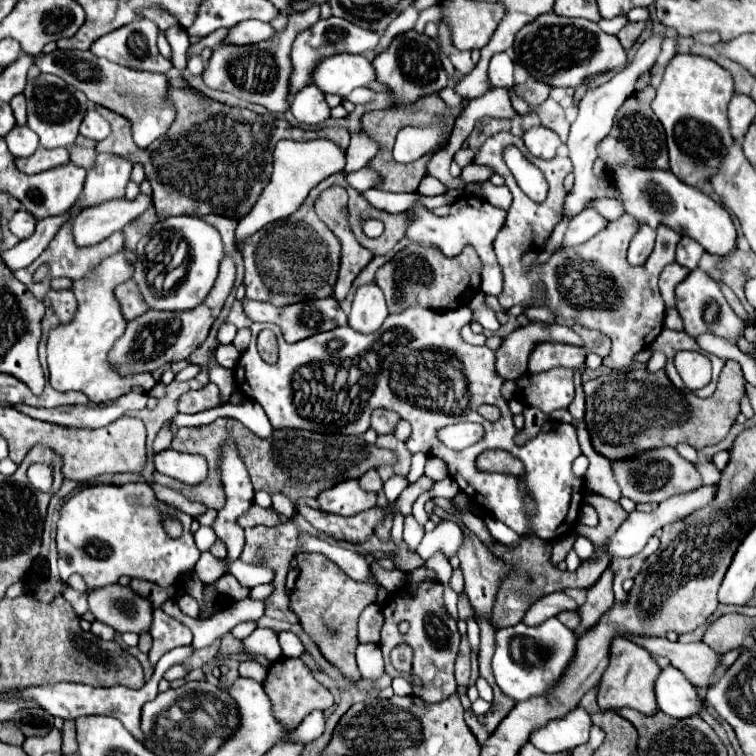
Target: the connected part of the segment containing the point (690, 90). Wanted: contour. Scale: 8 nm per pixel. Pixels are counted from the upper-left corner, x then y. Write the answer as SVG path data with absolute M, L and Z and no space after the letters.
M676 54L666 66L662 84L652 100L652 110L666 130L670 170L688 186L708 182L726 158L734 138L728 124L728 104L734 96L734 80L728 70L716 62L692 56Z

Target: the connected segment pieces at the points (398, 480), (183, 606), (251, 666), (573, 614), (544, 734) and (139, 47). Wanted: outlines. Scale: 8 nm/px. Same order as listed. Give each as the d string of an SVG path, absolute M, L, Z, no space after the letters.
M395 475L391 477L383 486L383 491L388 499L388 501L394 501L398 498L400 493L408 485L407 478L400 475Z
M184 594L180 600L178 600L178 606L180 606L180 610L186 614L186 616L192 616L192 618L196 618L198 616L198 602L192 598L192 596L188 596L188 594Z
M240 662L240 676L252 678L256 682L264 682L268 668L258 664L258 662Z
M566 610L566 612L560 614L560 622L562 622L564 626L568 626L568 628L578 630L578 628L580 628L580 614L578 614L576 610Z
M578 706L570 710L566 716L550 720L546 726L534 730L530 734L530 742L542 752L562 752L566 748L580 746L588 742L588 734L592 728L590 714Z
M142 18L142 20L136 20L136 22L130 22L118 30L112 30L110 34L98 38L92 46L90 46L90 52L100 56L100 58L106 58L110 62L116 62L120 66L128 66L128 68L134 68L134 70L150 70L150 72L162 72L166 74L170 68L172 68L172 62L166 60L158 48L156 48L156 38L158 38L158 28L154 22Z

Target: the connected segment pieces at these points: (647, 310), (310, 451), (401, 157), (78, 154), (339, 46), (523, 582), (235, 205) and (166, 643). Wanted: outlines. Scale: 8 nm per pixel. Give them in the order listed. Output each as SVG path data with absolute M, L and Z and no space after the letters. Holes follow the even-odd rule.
M498 132L490 136L474 158L474 162L488 164L496 170L496 174L504 176L506 186L514 196L512 206L508 208L506 222L494 240L494 250L504 276L502 292L498 294L500 306L512 308L518 304L530 304L536 302L536 296L544 294L544 306L554 314L556 324L564 324L570 328L574 324L580 324L584 328L598 330L612 340L612 350L604 360L604 366L612 370L632 366L634 356L648 348L648 344L652 344L652 340L656 340L656 336L662 332L666 306L658 290L658 276L666 264L674 262L674 248L682 236L666 226L660 226L656 246L648 260L642 266L630 266L626 260L626 250L630 240L638 232L638 222L636 218L624 214L618 220L612 220L608 228L592 236L588 242L578 246L560 246L546 262L538 262L538 254L548 246L552 230L562 220L566 200L564 178L572 170L572 162L566 156L556 156L554 160L530 160L544 172L550 184L548 198L544 202L534 202L520 190L512 172L508 170L502 158L506 146L516 146L526 158L532 158L528 148L524 146L524 140L508 132ZM538 284L544 286L542 294L538 294Z
M218 418L206 426L192 426L192 428L180 428L174 434L172 448L178 452L188 454L202 454L208 460L208 478L202 484L188 486L184 482L172 480L164 474L154 472L154 478L158 484L168 486L172 490L178 490L182 496L186 496L192 502L202 502L206 508L220 510L226 504L224 484L220 478L220 460L222 460L222 446L226 440L234 440L238 454L242 462L248 468L254 492L264 490L270 496L272 494L284 494L294 504L300 498L314 498L316 492L322 492L324 488L330 488L338 480L348 478L360 478L368 468L378 468L380 464L392 464L394 454L390 450L376 448L372 444L366 444L360 436L344 436L344 434L318 434L308 430L276 430L272 438L262 440L254 436L242 422L234 418Z
M440 126L426 128L402 128L396 136L394 158L396 162L412 162L424 156L426 152L436 150L440 144L446 144L448 134Z
M78 136L76 142L70 146L70 160L72 160L76 166L84 168L84 170L90 170L90 168L94 166L96 156L98 156L98 152L96 152L96 142L94 142L94 140L88 140L88 138L84 138L84 136Z
M330 16L326 20L316 22L314 26L310 26L308 30L304 30L292 44L292 52L290 52L290 60L292 60L292 72L290 72L290 80L288 80L288 96L294 98L304 86L310 84L312 80L312 72L318 66L320 60L334 56L334 54L342 54L342 52L358 52L358 54L366 54L370 50L374 50L380 42L380 36L376 32L368 32L344 18L336 18Z
M524 536L520 540L518 548L510 548L510 546L490 546L490 550L498 556L502 556L504 562L512 562L512 566L516 566L518 570L512 572L500 586L498 590L498 598L496 598L496 606L494 606L494 624L498 628L506 628L506 626L514 626L522 620L524 612L530 608L530 604L534 604L534 600L552 594L552 592L562 592L566 588L590 588L598 582L600 574L608 568L608 556L600 550L600 556L594 556L590 560L582 560L582 564L578 566L576 572L562 572L556 566L550 564L550 551L552 551L552 543L544 541L544 548L538 546L538 538L536 536Z
M170 88L168 90L168 102L174 104L176 108L176 118L168 132L154 140L148 148L138 148L132 140L132 124L116 114L110 112L104 106L96 106L96 110L110 122L112 134L98 142L98 152L112 152L126 156L130 162L140 162L144 166L146 178L152 184L152 198L154 198L154 208L158 220L166 220L170 216L189 215L206 216L206 214L220 214L228 218L240 218L242 214L246 216L248 208L256 202L260 196L264 184L268 184L270 174L272 174L272 150L278 140L314 140L314 138L326 138L332 140L338 148L346 150L350 144L350 134L346 128L324 128L324 130L302 130L290 126L286 120L278 120L272 114L266 114L264 120L260 114L254 114L244 108L234 108L228 104L222 104L218 100L200 100L200 96L192 96L192 92L184 92L180 88Z
M158 608L154 612L150 634L154 638L152 650L148 652L148 660L152 664L156 664L162 654L166 654L168 650L172 650L176 646L192 644L192 632L190 632L190 628L186 628L178 620L170 618L162 608Z

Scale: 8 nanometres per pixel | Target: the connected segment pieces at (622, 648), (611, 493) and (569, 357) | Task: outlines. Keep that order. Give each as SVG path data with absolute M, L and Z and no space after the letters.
M628 638L614 640L614 644L610 648L610 666L604 672L604 676L600 680L600 690L598 690L600 710L632 708L646 716L656 714L660 710L656 704L656 694L654 694L654 684L656 684L658 676L660 676L660 666L656 664L654 656L646 648L642 648L640 644L636 644Z
M584 422L578 424L578 440L582 446L582 454L590 460L590 468L586 472L586 484L590 486L590 490L596 494L602 494L606 498L620 500L620 488L614 480L612 464L594 452L594 448L588 440L588 430L586 430Z
M544 342L544 344L536 346L536 350L530 354L528 370L532 374L546 372L546 370L552 370L552 368L558 368L558 366L578 370L578 368L584 366L584 362L586 362L584 348L570 346L570 344Z

